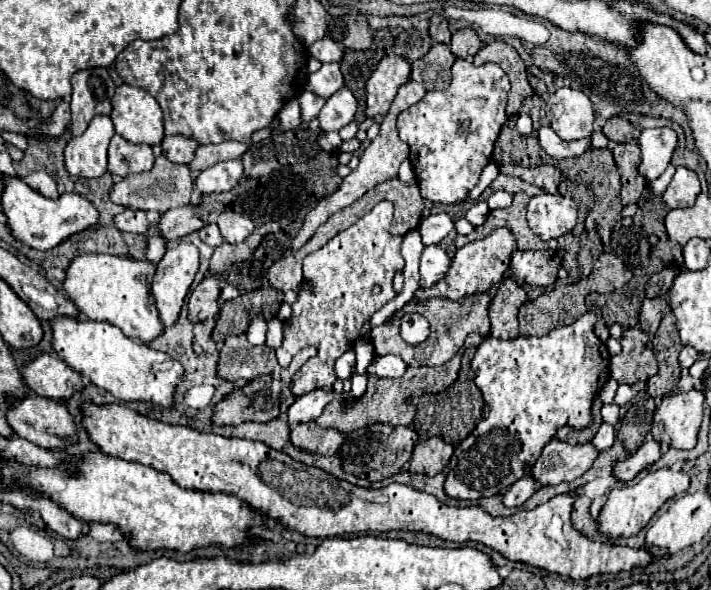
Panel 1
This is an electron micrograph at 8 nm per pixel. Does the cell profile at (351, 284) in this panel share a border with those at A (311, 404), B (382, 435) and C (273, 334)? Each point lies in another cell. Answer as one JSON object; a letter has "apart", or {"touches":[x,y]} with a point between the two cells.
{"A":{"touches":[313,390]},"B":"apart","C":{"touches":[283,337]}}

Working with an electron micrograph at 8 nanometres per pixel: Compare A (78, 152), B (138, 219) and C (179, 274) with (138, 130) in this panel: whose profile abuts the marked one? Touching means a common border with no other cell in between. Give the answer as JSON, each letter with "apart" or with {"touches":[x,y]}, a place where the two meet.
{"A":{"touches":[112,123]},"B":"apart","C":"apart"}

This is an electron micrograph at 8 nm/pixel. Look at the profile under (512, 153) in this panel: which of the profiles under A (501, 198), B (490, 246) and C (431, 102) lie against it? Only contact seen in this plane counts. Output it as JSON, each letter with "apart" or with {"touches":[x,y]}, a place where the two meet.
{"A":"apart","B":"apart","C":{"touches":[497,137]}}

